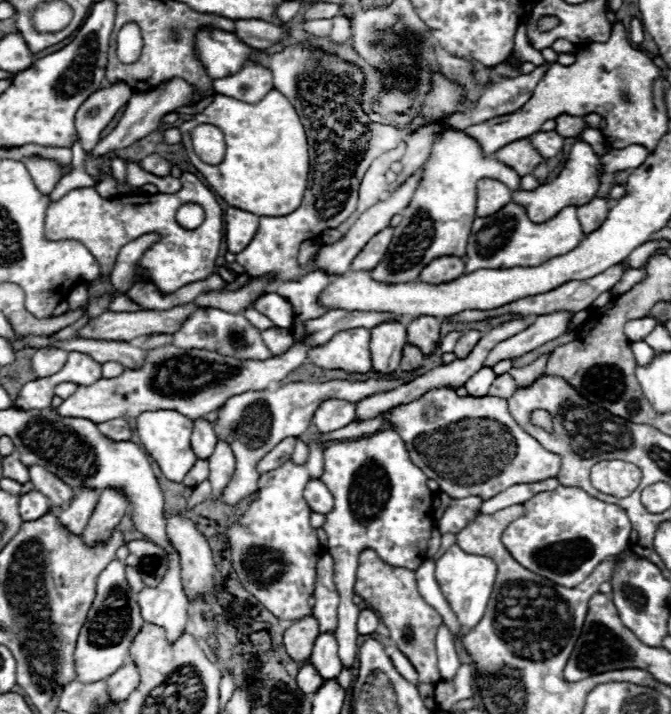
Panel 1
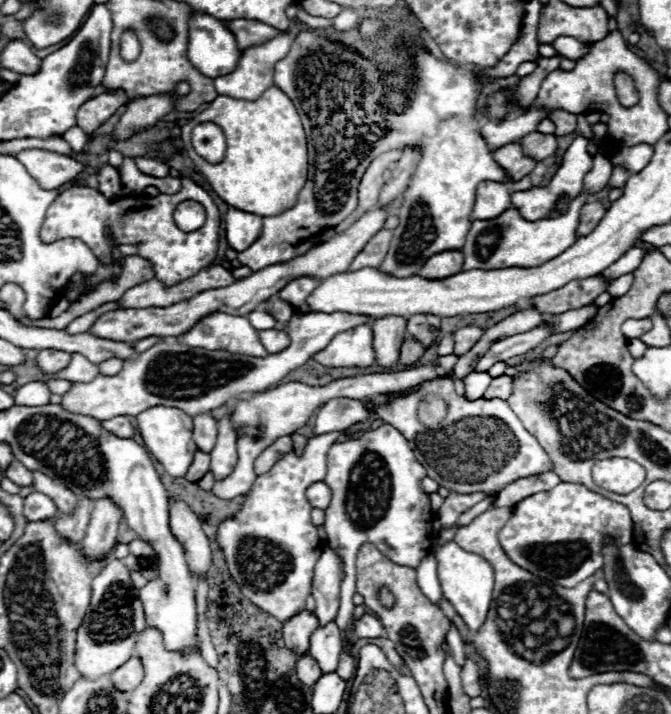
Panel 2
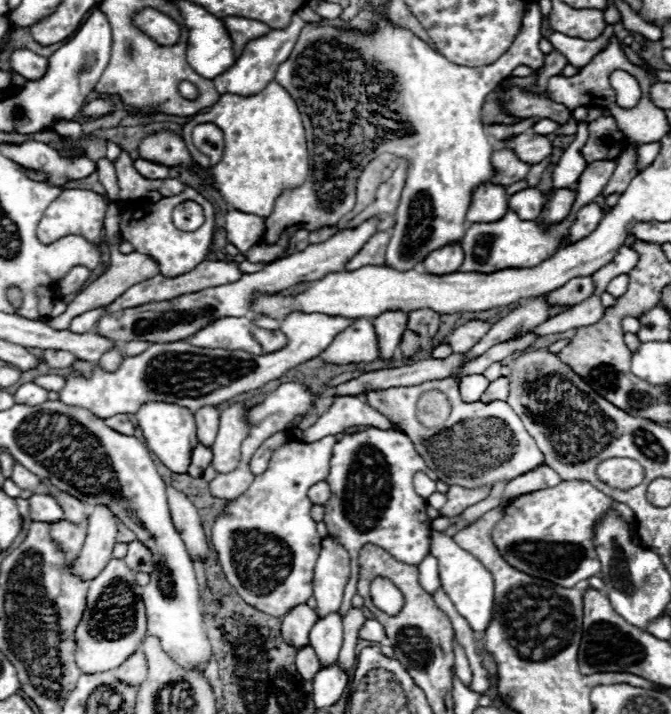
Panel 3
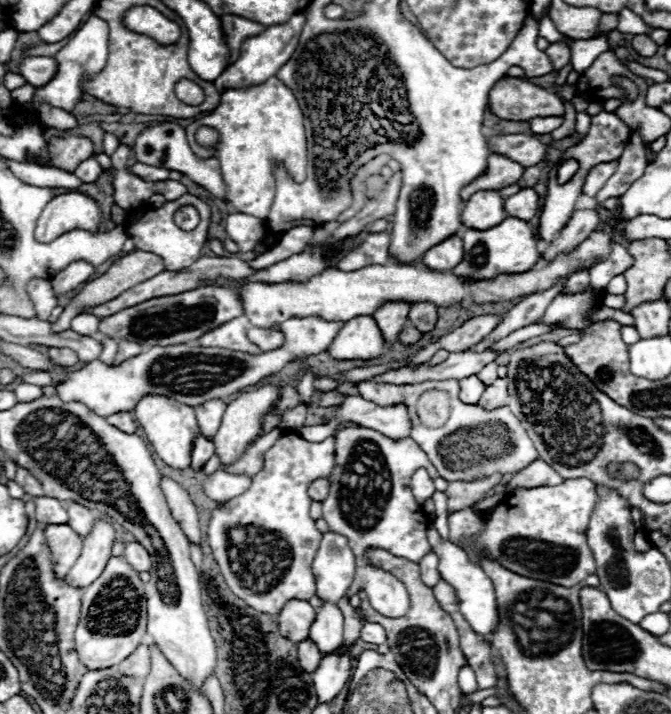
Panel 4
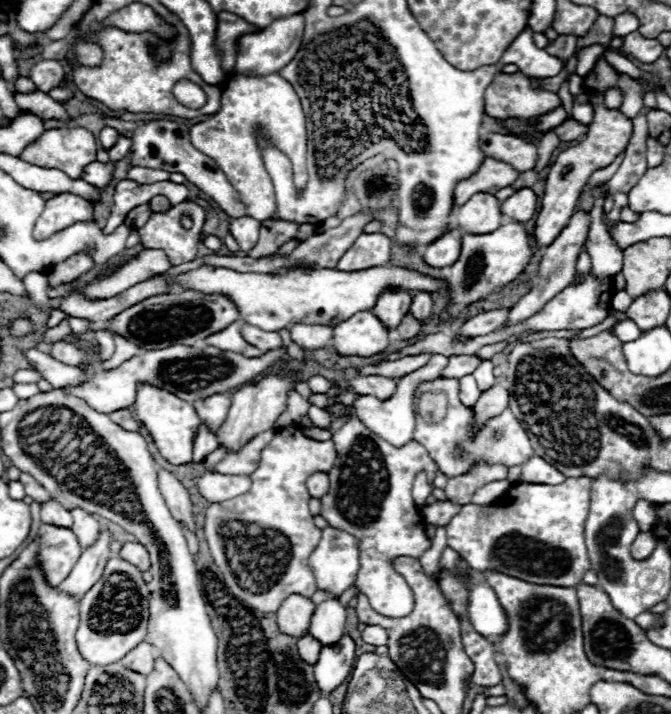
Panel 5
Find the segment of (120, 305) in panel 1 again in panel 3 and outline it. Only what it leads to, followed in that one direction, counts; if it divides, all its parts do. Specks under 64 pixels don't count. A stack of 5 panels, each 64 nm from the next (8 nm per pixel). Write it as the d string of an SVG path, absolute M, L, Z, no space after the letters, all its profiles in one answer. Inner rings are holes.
M103 307L85 312L84 314L77 316L72 320L69 329L74 333L86 333L96 325L103 314Z

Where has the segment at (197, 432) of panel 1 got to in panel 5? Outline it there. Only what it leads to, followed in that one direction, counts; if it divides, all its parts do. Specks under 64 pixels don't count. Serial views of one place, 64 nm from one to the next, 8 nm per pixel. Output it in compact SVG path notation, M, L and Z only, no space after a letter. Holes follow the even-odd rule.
M212 394L208 398L196 400L194 408L202 422L206 422L212 430L218 430L224 424L224 418L230 408L230 394Z

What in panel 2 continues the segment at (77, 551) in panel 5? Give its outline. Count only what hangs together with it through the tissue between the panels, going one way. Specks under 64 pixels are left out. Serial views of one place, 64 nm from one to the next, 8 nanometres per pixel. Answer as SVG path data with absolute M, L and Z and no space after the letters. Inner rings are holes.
M80 498L80 504L76 508L76 512L72 516L58 516L54 522L56 532L68 540L70 544L78 546L86 534L86 526L88 526L88 518L90 518L90 508L92 502L88 498Z

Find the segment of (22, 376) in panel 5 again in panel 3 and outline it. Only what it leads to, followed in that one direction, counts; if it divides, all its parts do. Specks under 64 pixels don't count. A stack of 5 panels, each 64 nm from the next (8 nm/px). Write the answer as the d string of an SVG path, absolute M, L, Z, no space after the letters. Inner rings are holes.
M44 374L44 376L34 378L34 384L42 386L42 388L46 388L46 390L58 392L58 390L64 386L64 378L62 378L62 376L56 376L56 374Z

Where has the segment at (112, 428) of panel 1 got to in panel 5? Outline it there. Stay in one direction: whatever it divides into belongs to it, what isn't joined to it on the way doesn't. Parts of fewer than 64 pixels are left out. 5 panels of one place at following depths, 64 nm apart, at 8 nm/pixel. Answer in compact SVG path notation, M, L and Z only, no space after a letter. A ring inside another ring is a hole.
M122 408L122 410L116 410L110 414L110 418L114 422L118 422L120 426L124 426L126 430L138 430L140 428L140 422L132 416L132 412L128 408Z

